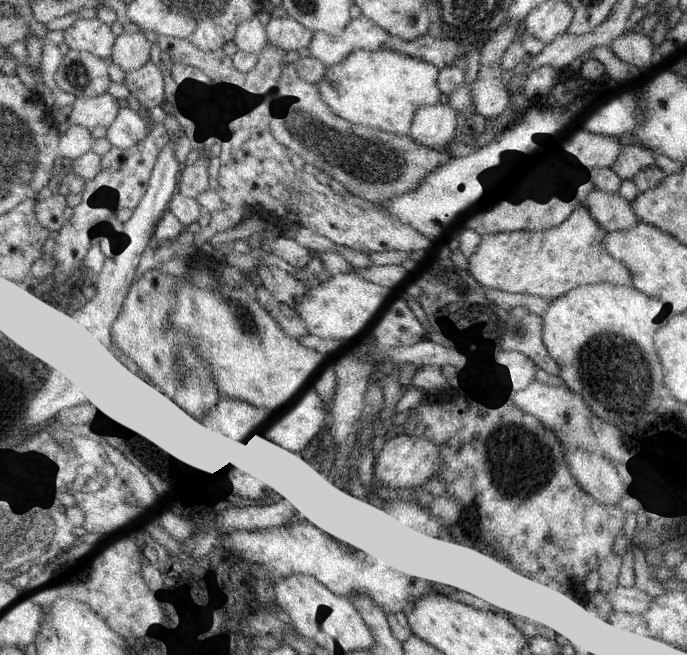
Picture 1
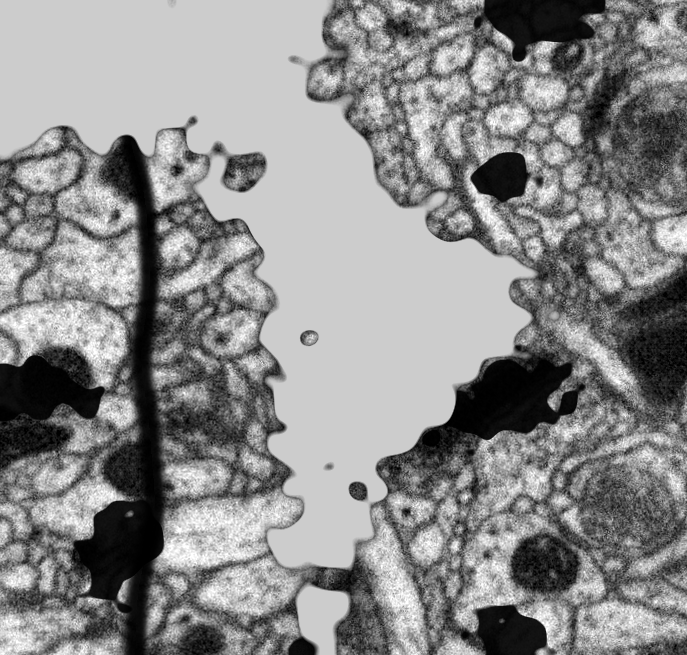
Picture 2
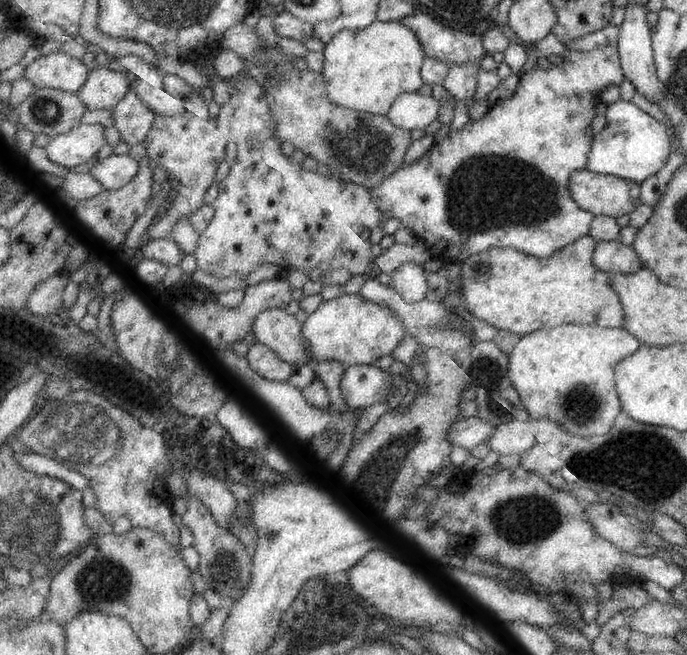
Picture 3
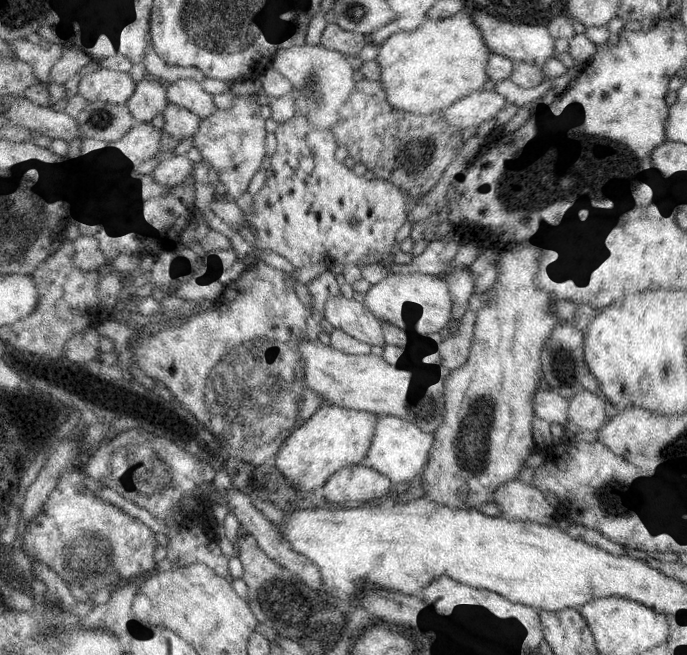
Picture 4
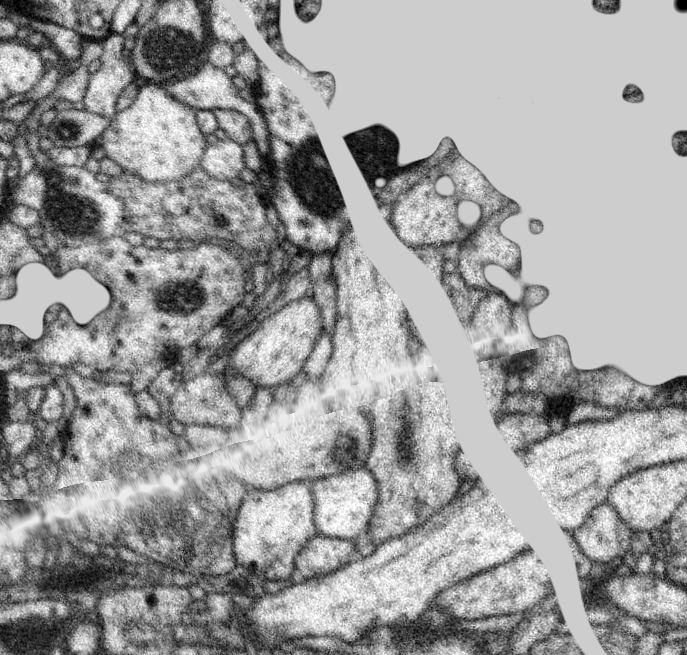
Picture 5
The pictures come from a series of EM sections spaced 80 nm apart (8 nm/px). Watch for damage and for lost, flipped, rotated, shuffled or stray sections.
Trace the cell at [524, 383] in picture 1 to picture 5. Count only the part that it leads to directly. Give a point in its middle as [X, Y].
[494, 312]

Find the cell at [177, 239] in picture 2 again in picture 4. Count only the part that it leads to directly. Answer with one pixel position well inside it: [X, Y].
[461, 282]

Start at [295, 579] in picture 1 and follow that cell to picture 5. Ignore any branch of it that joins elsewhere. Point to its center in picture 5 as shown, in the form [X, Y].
[517, 585]

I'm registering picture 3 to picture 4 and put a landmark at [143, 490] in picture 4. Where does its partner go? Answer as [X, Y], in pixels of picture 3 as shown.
[84, 456]

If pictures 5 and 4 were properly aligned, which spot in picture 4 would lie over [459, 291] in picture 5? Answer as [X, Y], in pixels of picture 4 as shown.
[575, 366]

